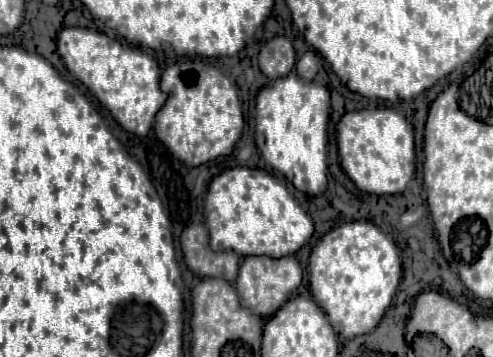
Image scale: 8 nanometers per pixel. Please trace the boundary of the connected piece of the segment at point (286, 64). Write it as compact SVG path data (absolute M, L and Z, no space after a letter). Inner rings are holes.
M273 37L261 47L261 51L259 51L259 69L269 79L277 79L279 75L287 75L293 67L295 67L295 51L293 51L293 45L287 37Z

